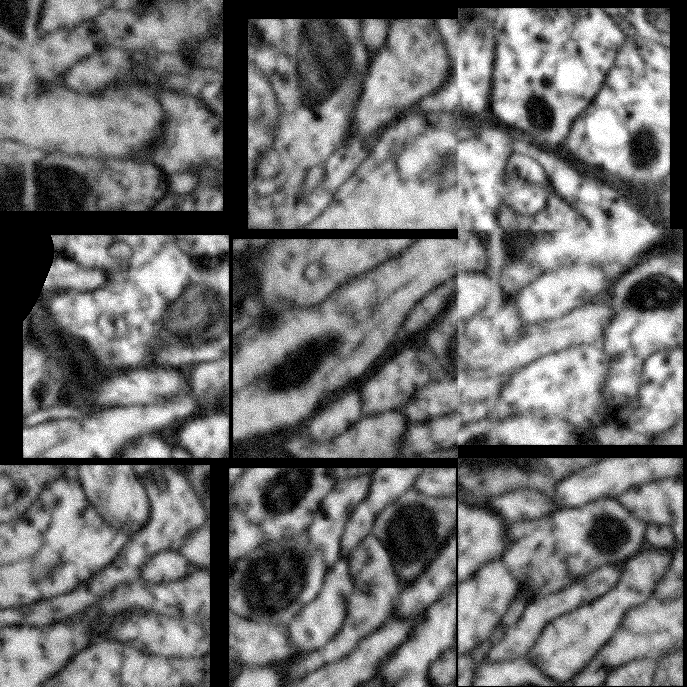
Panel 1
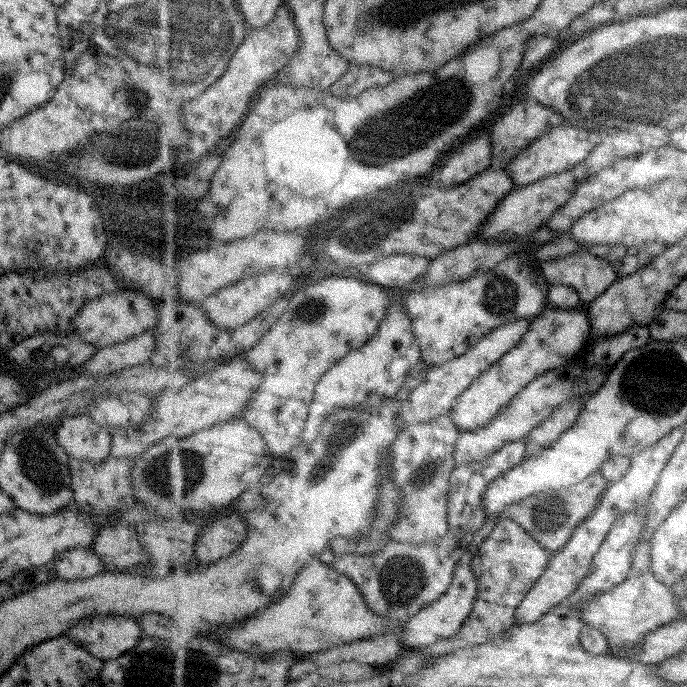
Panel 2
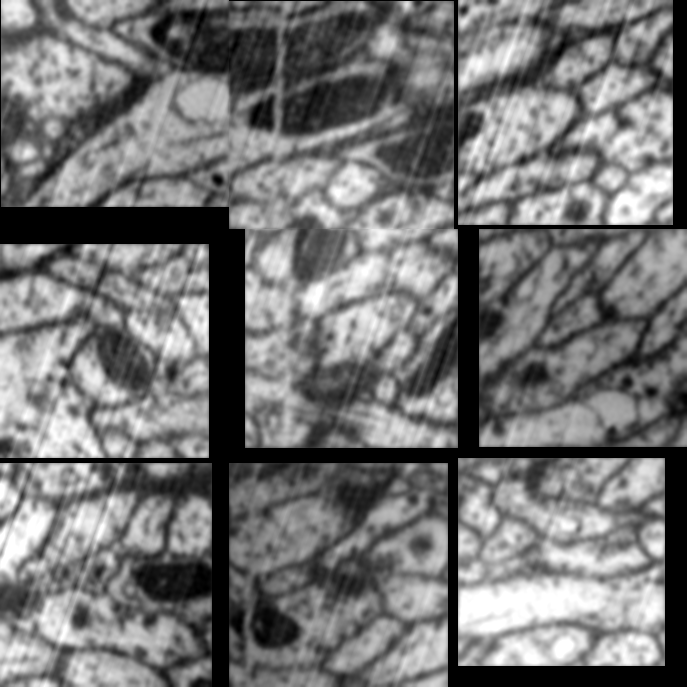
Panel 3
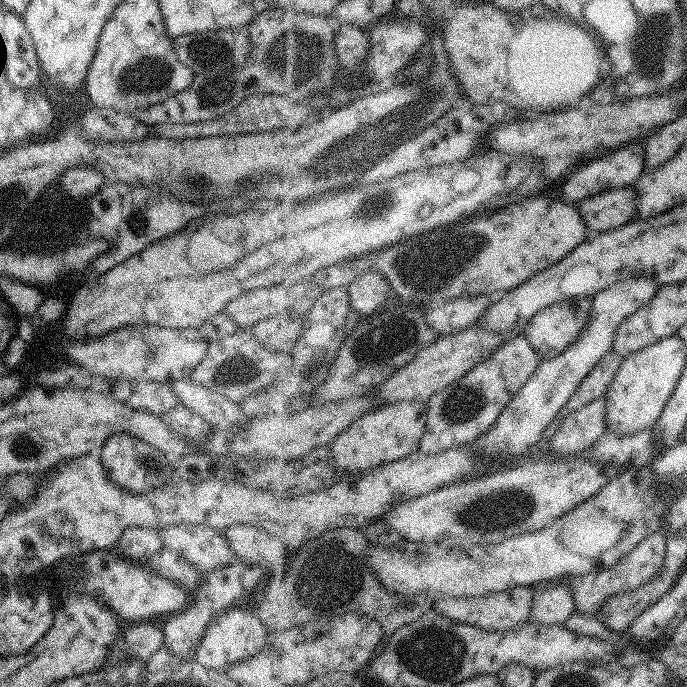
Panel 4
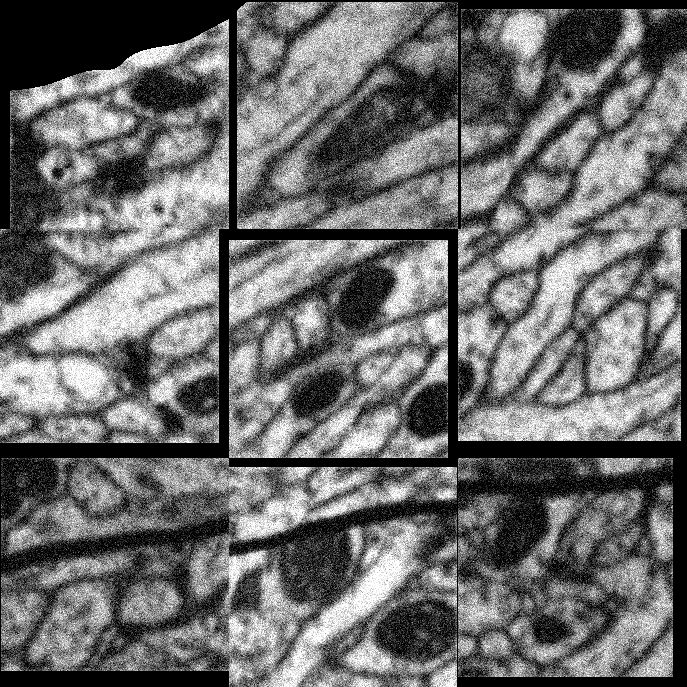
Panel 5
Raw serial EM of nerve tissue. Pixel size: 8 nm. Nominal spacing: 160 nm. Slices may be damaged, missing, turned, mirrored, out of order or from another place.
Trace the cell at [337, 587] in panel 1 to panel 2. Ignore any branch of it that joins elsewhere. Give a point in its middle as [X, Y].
[441, 621]

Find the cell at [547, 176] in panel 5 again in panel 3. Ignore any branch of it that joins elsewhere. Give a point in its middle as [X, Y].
[617, 85]

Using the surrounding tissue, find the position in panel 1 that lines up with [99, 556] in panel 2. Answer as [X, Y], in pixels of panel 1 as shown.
[170, 551]

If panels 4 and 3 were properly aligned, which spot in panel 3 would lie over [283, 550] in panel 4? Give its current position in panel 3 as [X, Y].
[287, 416]

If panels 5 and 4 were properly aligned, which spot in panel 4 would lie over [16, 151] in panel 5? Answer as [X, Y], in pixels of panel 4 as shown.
[75, 95]

